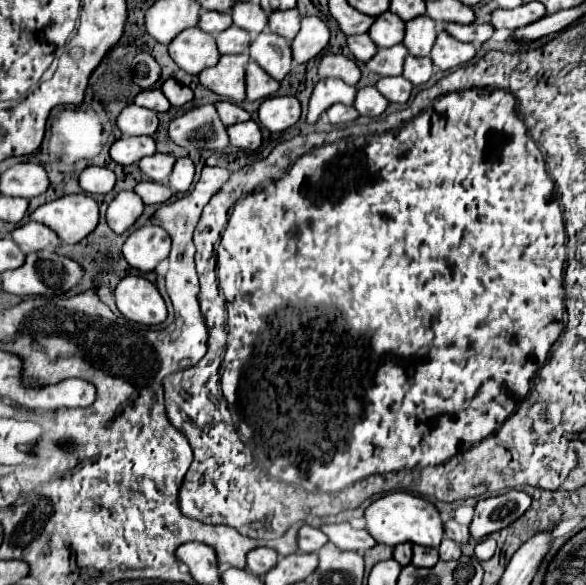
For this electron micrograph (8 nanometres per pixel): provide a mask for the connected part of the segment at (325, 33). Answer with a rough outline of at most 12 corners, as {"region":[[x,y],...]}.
{"region":[[316,16],[302,18],[290,44],[294,62],[316,58],[330,30]]}

